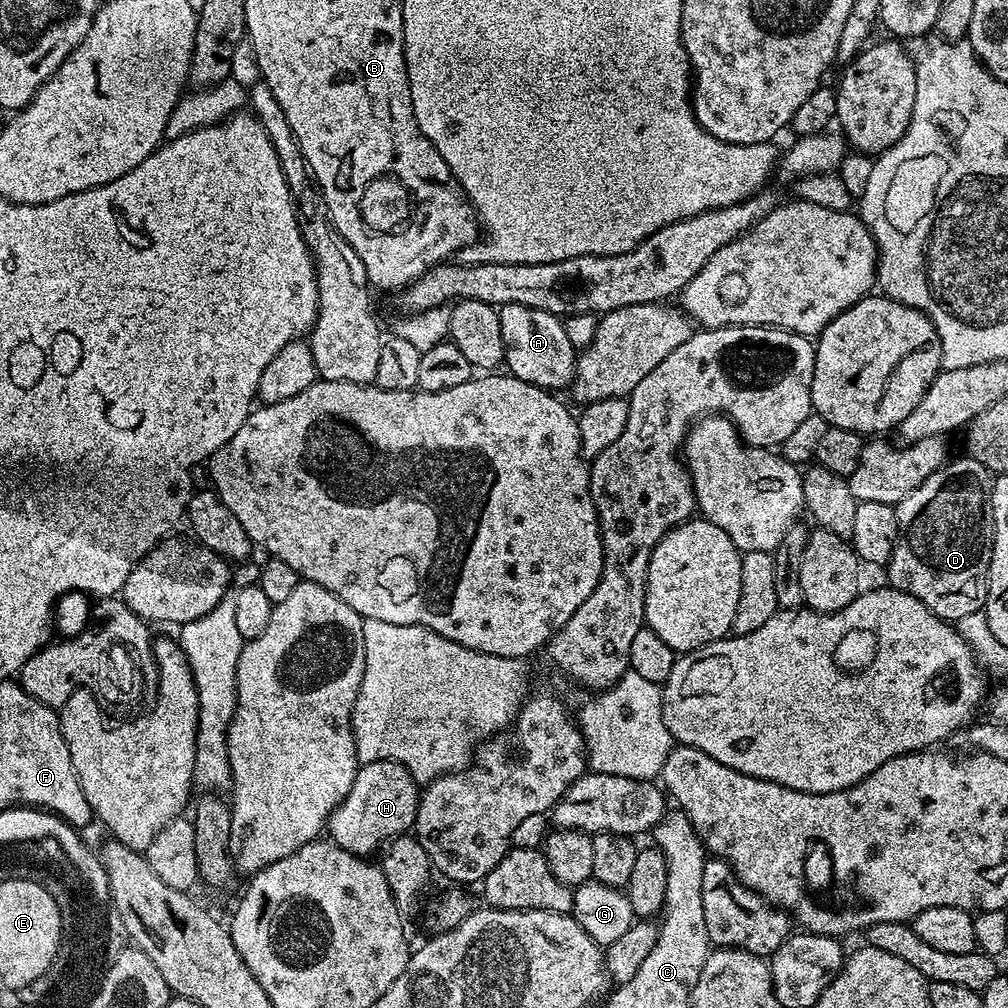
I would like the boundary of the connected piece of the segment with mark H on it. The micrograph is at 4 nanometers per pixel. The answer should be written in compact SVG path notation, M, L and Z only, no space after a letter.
M379 760L360 764L350 794L346 794L344 801L330 814L327 835L342 850L356 856L371 857L376 847L379 849L396 836L405 835L415 825L420 793L416 779L408 773L406 766L398 762Z

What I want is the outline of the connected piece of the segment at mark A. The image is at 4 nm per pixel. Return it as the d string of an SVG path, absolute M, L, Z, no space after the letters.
M501 304L498 311L507 371L522 382L530 382L539 388L567 389L576 371L578 350L570 346L570 338L566 338L564 320L546 310L534 310L530 306L517 304Z

